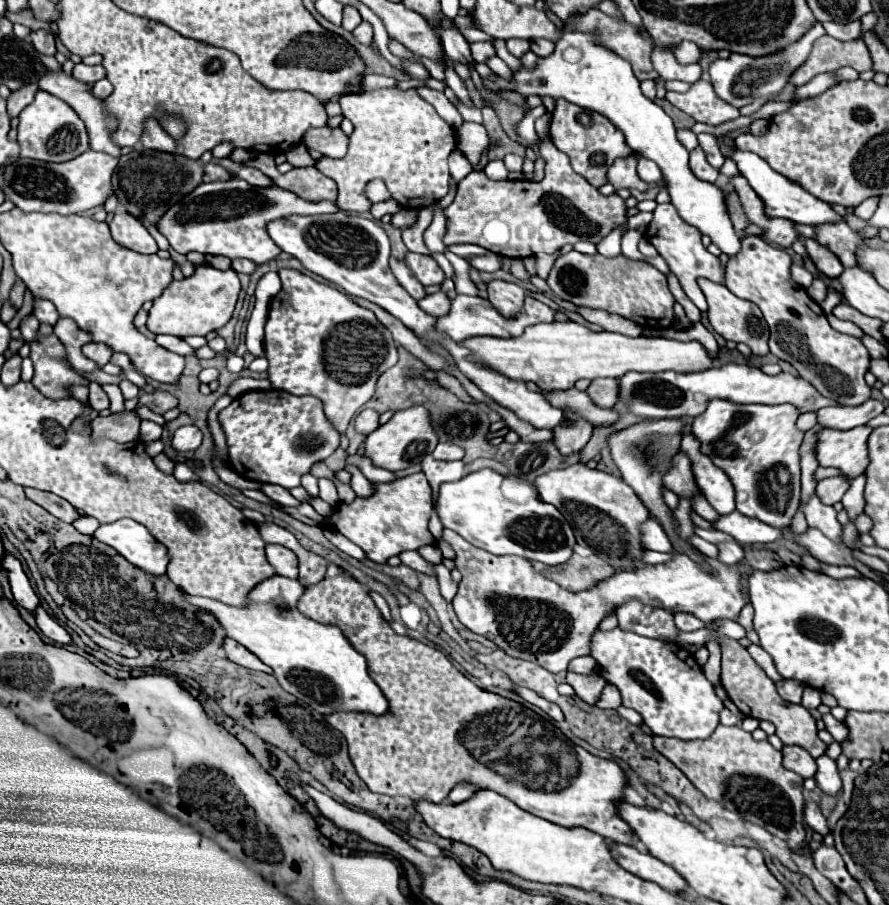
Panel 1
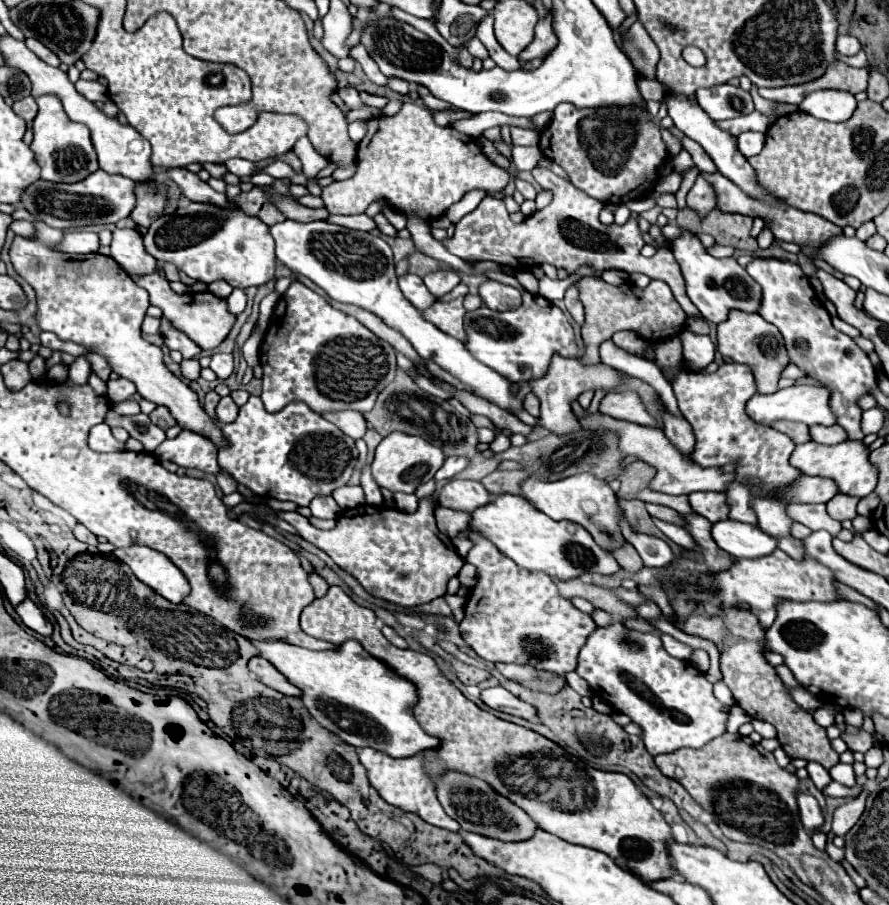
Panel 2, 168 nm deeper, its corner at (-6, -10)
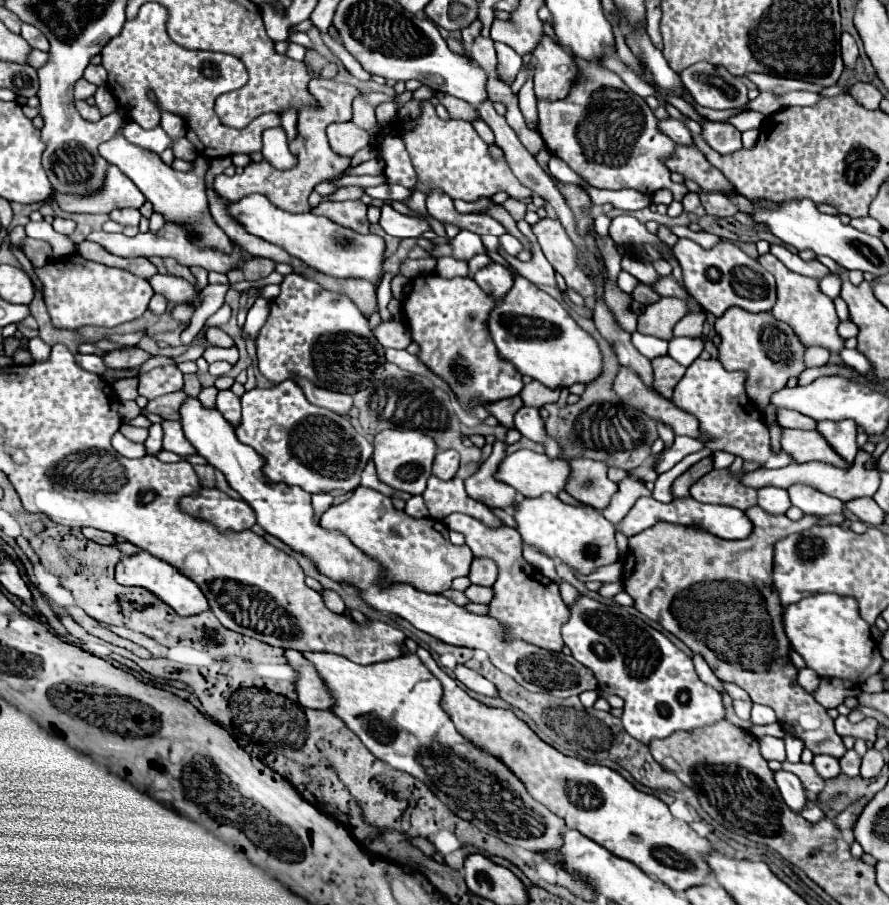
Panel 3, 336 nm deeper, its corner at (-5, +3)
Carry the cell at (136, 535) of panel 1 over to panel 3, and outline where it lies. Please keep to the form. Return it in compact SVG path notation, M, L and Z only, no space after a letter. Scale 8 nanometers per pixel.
M140 551L138 555L132 555L132 557L124 557L118 563L116 581L118 581L118 585L124 585L124 587L142 587L142 589L154 593L160 601L170 605L180 617L192 617L192 615L198 615L198 613L204 613L210 609L204 593L198 589L198 585L192 579L184 577L178 569L174 569L166 561L160 561L144 551Z

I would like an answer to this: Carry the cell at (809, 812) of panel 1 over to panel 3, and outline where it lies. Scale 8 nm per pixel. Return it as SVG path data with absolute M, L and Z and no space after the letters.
M774 771L774 781L778 785L778 791L780 791L784 803L792 811L800 811L806 803L806 795L804 795L804 787L802 787L800 779L788 771Z

